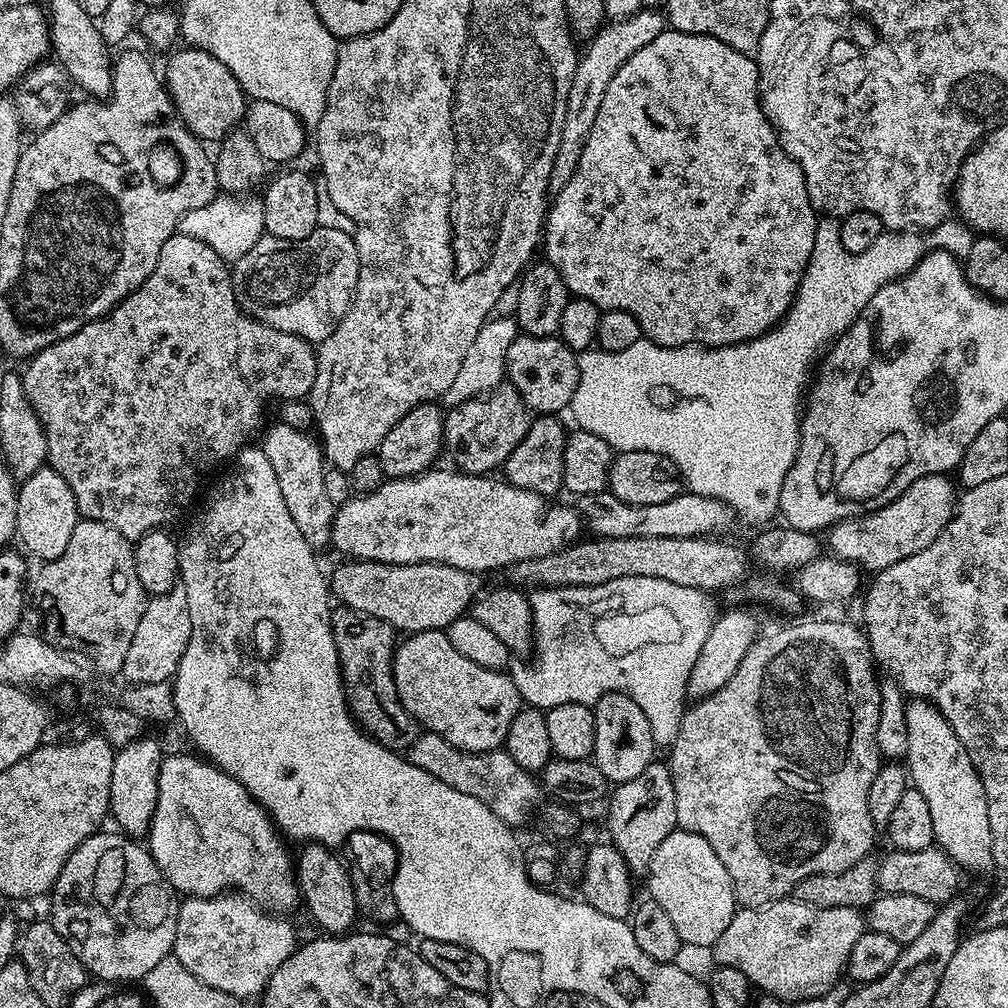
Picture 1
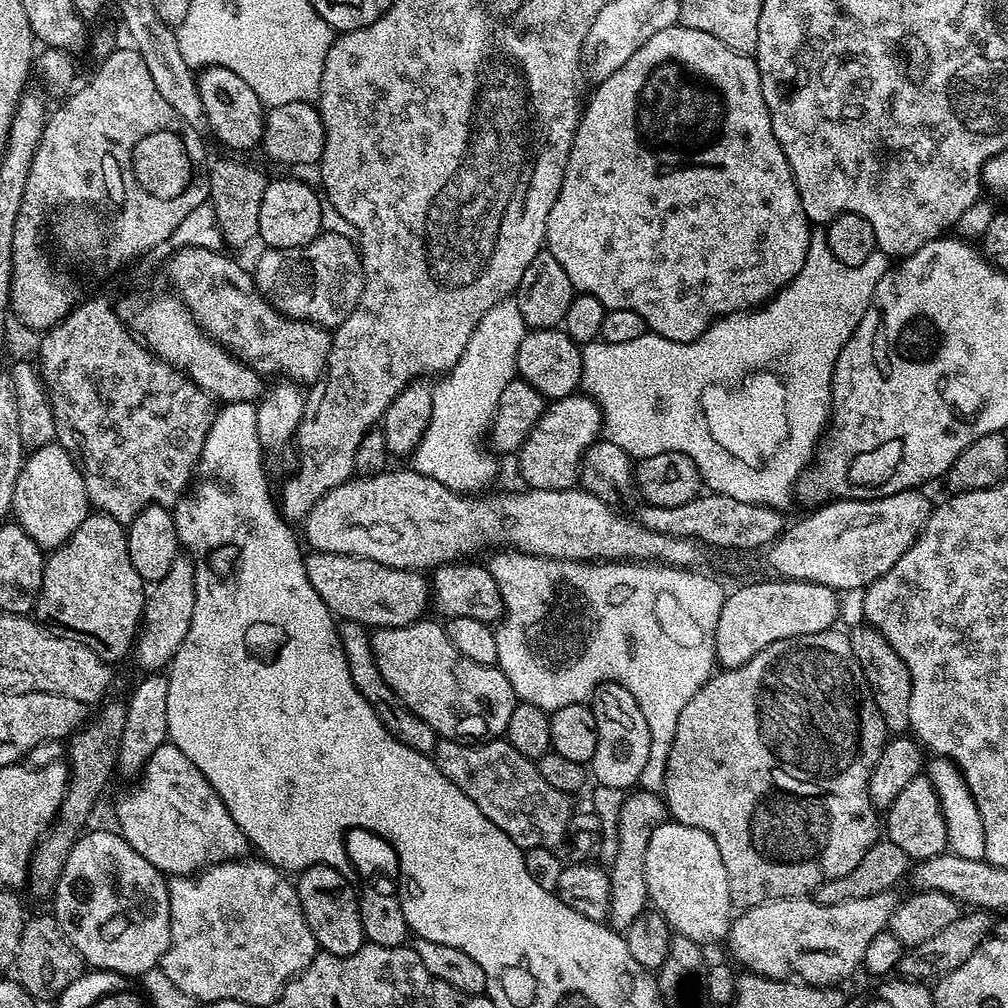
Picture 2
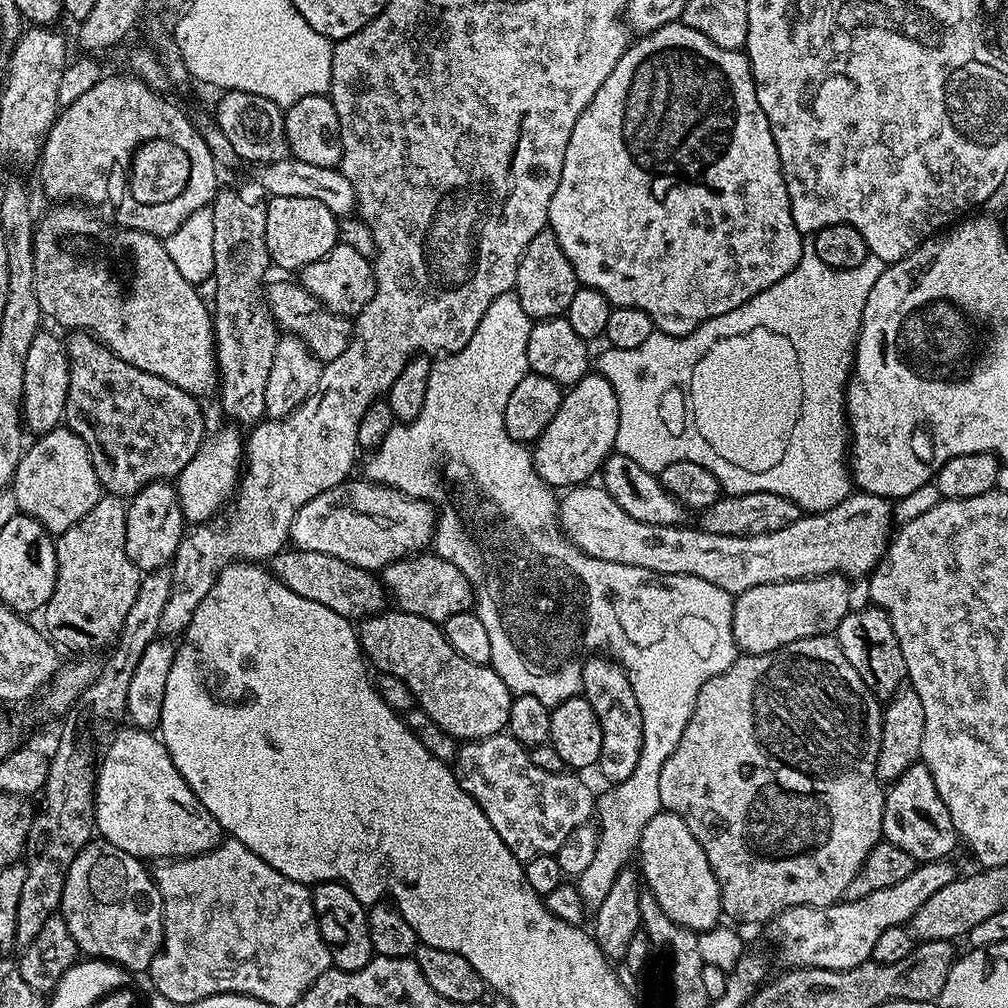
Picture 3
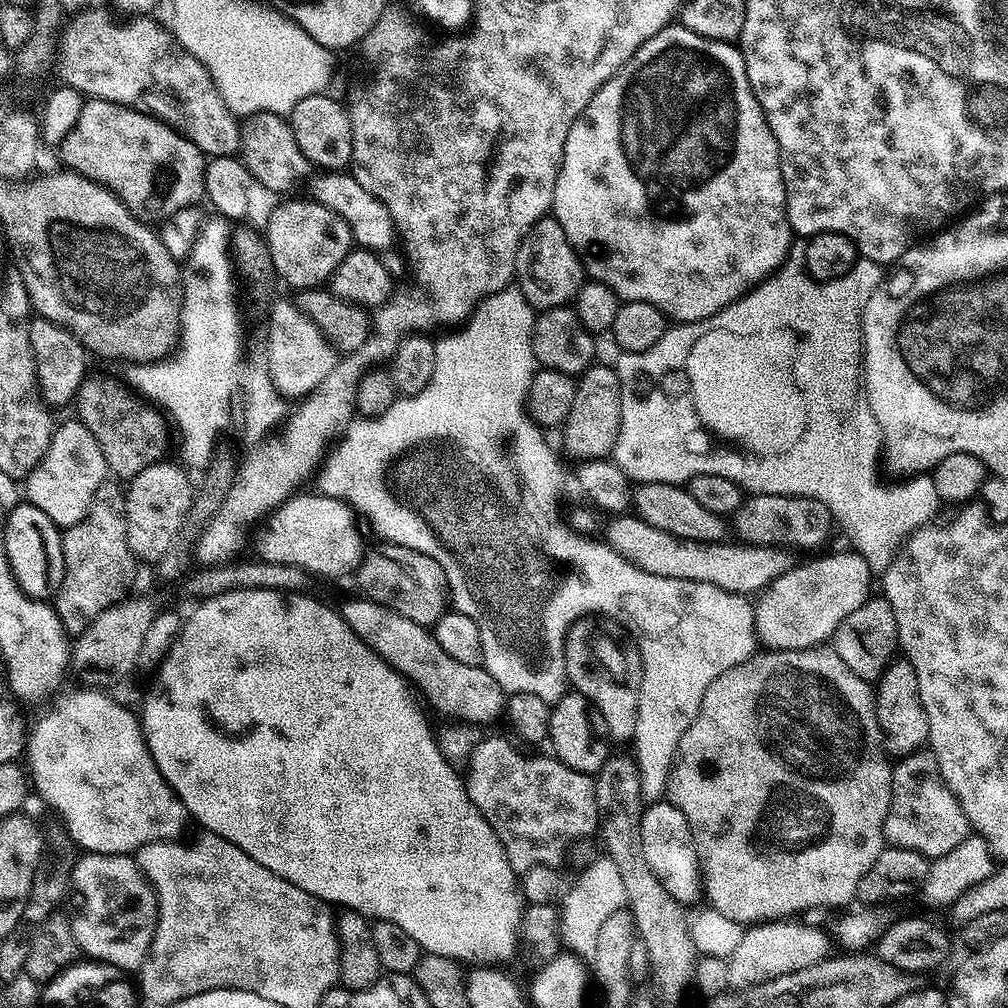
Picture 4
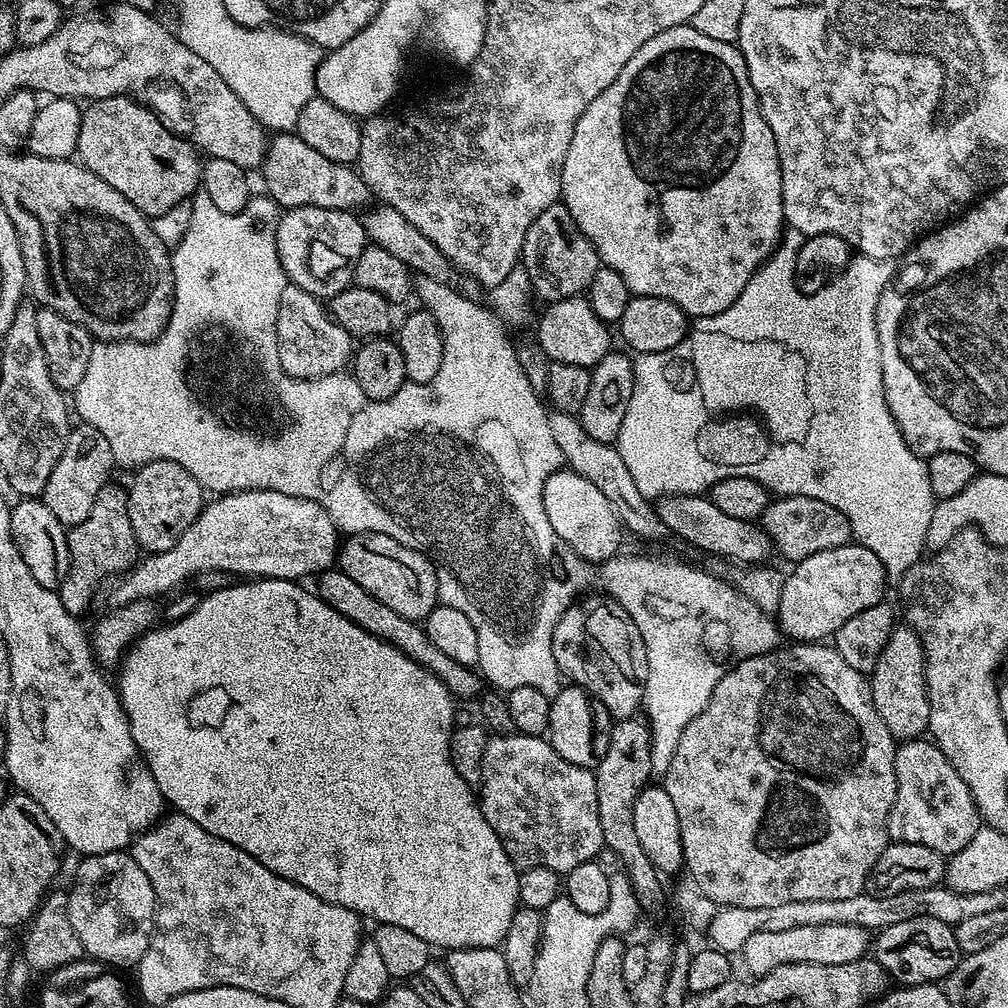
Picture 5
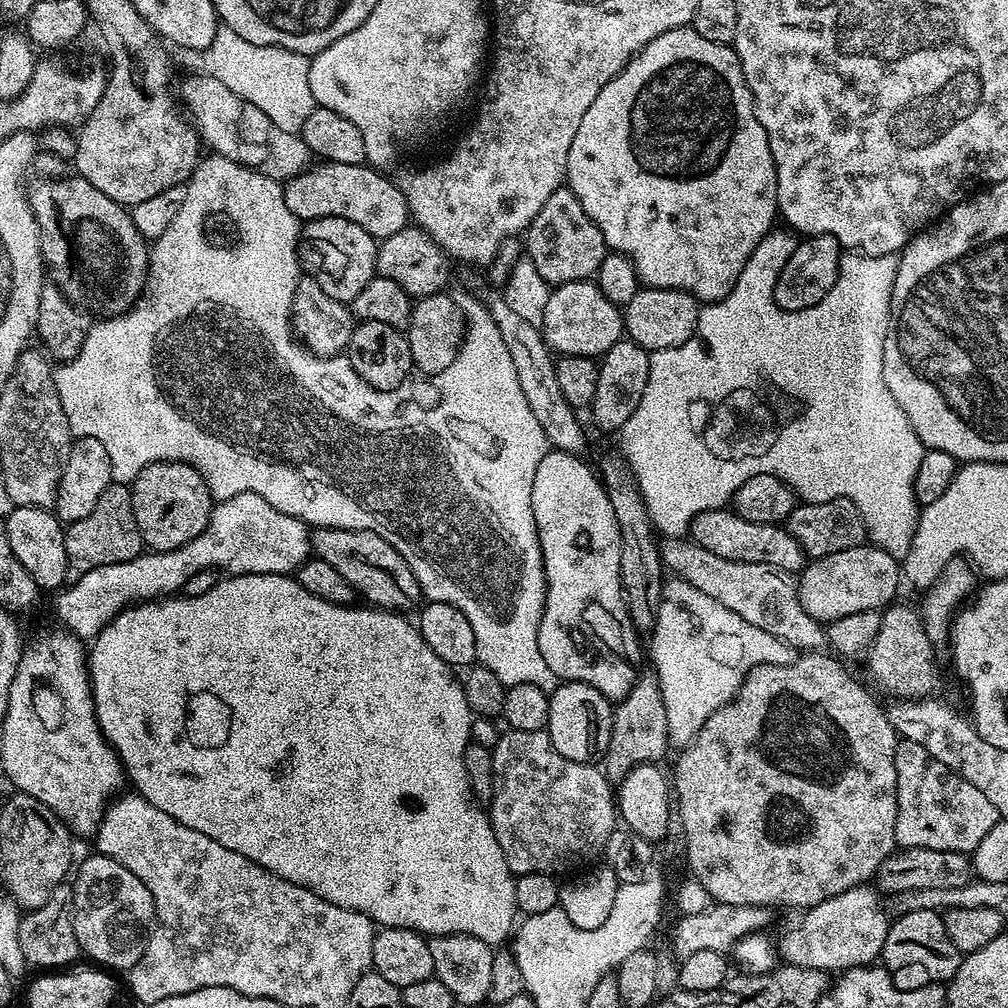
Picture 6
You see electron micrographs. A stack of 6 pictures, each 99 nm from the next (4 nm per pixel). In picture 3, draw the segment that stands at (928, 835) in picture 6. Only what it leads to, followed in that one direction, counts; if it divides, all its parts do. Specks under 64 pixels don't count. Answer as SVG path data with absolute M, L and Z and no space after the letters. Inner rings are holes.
M922 762L912 764L906 774L887 785L882 830L887 843L898 846L898 850L906 850L906 854L918 862L942 860L953 855L951 852L958 845L956 827L950 818L950 810L946 810L946 802L942 802L942 794L938 794L938 786L934 786L934 774L930 774Z

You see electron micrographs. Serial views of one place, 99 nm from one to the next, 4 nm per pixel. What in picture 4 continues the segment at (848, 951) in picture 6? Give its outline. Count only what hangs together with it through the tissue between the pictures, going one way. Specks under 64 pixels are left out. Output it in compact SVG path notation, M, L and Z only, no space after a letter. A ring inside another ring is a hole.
M785 918L783 920L774 920L771 922L765 922L762 924L753 924L751 926L744 928L744 933L742 934L742 942L738 942L738 947L734 949L734 954L728 956L727 962L730 966L729 977L730 977L730 989L739 990L741 988L753 988L756 984L764 984L773 975L774 970L783 970L786 972L793 972L794 970L806 970L806 966L814 966L818 962L829 959L830 951L828 952L828 940L830 944L830 938L818 928L818 926L813 926L811 923L803 922L804 924L799 924L799 919L796 918Z

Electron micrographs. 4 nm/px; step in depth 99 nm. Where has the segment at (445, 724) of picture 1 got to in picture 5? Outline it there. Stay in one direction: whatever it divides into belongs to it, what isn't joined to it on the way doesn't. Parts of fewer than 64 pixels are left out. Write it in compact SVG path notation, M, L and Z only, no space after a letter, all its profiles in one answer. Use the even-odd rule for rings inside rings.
M333 566L328 571L319 573L317 580L320 581L314 585L314 591L322 602L326 602L326 606L338 610L343 616L350 618L350 622L362 626L370 634L382 638L388 644L393 644L423 668L429 668L452 691L453 697L459 698L461 701L463 701L462 699L468 700L471 696L472 699L479 697L482 691L482 677L479 671L473 670L469 665L454 662L454 658L442 654L442 650L438 650L438 646L434 646L434 642L430 642L430 638L417 621L402 618L402 614L390 610L390 606L378 602L378 598L374 598L374 594L366 594L366 590L362 590L362 586L358 586L358 582L354 582L354 578L350 578L350 574L341 572L339 567Z

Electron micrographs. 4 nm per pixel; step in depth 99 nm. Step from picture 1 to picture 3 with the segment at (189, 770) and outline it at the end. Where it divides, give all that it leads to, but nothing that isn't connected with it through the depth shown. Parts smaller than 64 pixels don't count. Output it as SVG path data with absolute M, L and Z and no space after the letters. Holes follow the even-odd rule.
M125 726L116 732L116 737L108 744L108 749L98 760L95 788L94 828L99 839L126 850L126 854L135 860L144 862L163 862L178 860L181 856L197 856L199 852L208 852L215 848L222 839L220 823L213 818L210 810L198 802L194 790L178 774L164 741L151 731Z

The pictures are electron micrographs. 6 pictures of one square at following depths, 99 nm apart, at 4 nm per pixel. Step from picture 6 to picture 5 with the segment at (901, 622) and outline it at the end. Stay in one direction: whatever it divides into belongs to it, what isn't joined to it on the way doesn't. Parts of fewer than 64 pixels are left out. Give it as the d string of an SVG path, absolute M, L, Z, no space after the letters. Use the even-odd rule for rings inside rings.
M907 626L893 627L890 638L878 654L878 662L870 673L874 710L882 722L886 722L886 730L890 730L893 740L919 740L928 732L930 722L930 698L926 690L924 677L924 651L918 634Z

